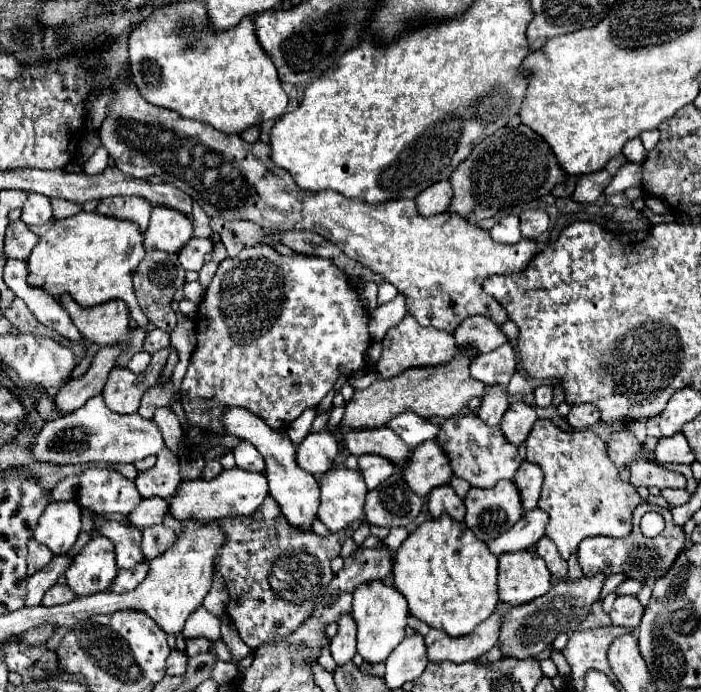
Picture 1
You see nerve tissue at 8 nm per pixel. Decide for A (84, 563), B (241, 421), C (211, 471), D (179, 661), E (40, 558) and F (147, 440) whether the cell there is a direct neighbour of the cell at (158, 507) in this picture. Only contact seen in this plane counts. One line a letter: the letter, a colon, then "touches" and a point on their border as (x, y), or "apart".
A: apart
B: apart
C: apart
D: apart
E: apart
F: apart

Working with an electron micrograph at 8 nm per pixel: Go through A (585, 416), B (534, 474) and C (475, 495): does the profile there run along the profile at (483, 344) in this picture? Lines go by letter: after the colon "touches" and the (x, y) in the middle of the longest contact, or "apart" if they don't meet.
A: apart
B: apart
C: apart

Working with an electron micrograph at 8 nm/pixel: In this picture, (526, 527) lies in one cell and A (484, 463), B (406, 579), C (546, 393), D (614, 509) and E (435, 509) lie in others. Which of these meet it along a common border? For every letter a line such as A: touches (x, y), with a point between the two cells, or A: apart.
A: apart
B: touches (490, 549)
C: apart
D: touches (548, 518)
E: apart

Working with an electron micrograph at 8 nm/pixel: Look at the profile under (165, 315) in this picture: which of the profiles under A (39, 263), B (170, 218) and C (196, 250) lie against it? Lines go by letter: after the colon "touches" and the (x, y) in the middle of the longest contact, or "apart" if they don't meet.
A: touches (134, 291)
B: touches (162, 250)
C: touches (180, 263)

